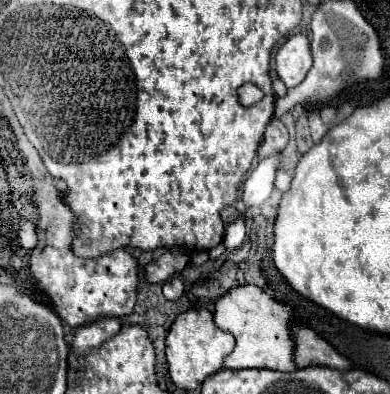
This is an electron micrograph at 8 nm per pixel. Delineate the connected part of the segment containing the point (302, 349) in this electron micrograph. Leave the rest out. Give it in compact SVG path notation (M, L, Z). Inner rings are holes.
M293 327L295 337L295 365L297 367L309 367L309 365L323 365L339 371L353 369L351 361L343 357L339 351L333 349L323 337L319 337L309 327Z

